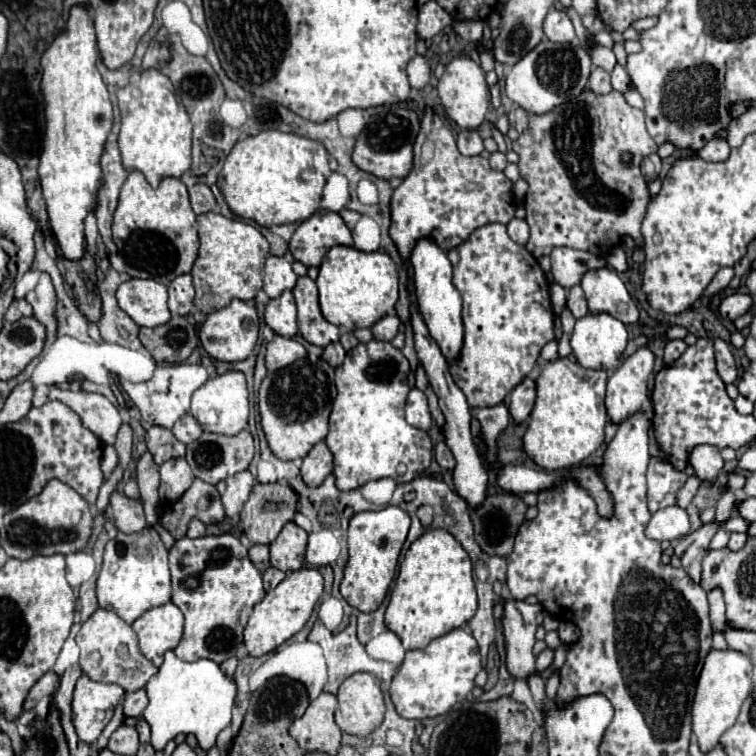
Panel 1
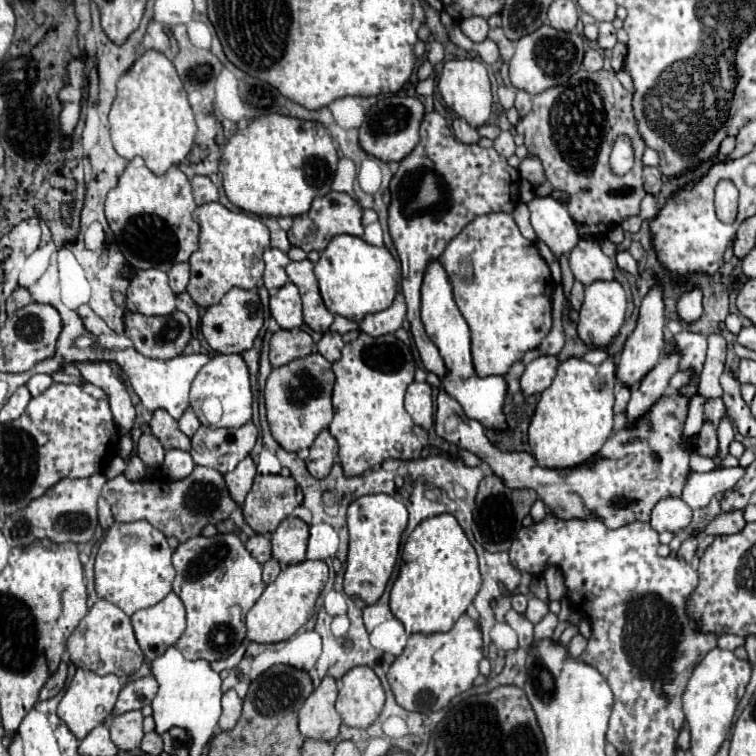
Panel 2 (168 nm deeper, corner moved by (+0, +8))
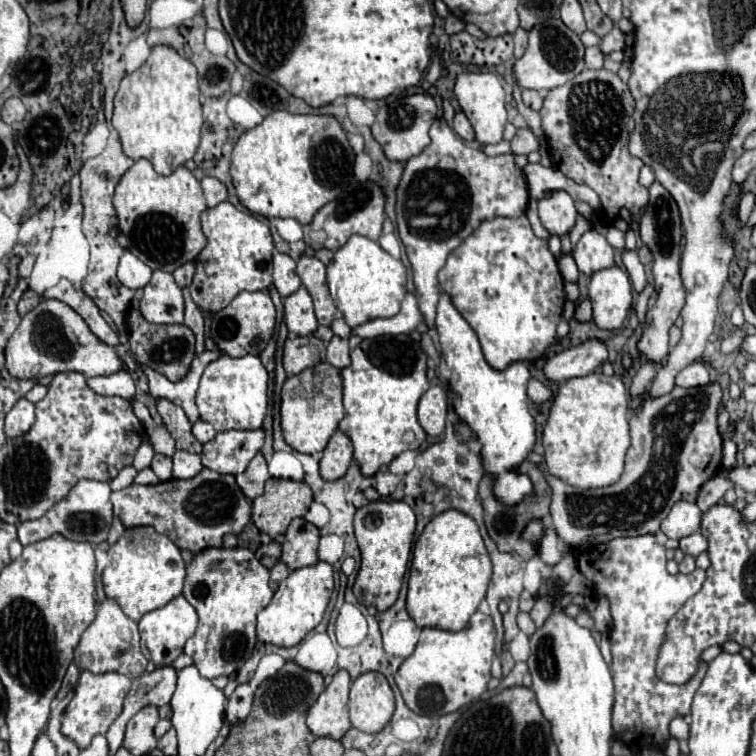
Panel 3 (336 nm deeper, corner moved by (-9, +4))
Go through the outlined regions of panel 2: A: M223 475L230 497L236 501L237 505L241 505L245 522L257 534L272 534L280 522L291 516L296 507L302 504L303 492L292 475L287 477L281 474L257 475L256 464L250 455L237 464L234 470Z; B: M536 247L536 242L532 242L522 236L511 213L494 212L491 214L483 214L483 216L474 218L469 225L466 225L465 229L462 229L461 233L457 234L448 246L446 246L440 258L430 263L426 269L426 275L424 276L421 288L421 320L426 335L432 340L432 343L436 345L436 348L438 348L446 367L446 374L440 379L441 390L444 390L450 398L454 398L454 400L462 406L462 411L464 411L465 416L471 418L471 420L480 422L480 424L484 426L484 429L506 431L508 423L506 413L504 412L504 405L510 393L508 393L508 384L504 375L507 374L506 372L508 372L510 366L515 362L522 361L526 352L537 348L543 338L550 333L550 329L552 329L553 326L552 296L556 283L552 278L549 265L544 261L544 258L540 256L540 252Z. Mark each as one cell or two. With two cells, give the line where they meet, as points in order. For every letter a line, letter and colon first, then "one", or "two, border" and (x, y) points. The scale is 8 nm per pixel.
A: two, border (257, 475), (253, 479), (242, 504)
B: two, border (437, 259), (447, 275), (453, 301), (469, 329), (473, 368), (480, 376), (503, 375)

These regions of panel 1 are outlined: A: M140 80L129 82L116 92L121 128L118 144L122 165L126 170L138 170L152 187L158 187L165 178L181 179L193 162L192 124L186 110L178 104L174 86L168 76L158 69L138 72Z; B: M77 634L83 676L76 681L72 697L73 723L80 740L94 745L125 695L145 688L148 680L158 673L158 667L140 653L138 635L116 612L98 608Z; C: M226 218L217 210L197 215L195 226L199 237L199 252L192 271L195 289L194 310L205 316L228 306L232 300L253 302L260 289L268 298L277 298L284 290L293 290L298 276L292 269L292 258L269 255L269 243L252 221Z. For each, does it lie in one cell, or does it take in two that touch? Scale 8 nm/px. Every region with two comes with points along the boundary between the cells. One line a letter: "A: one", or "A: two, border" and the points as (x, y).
A: one
B: two, border (83, 674), (85, 673), (95, 681), (116, 683), (126, 693)
C: two, border (269, 255), (265, 258), (262, 267), (263, 288)

